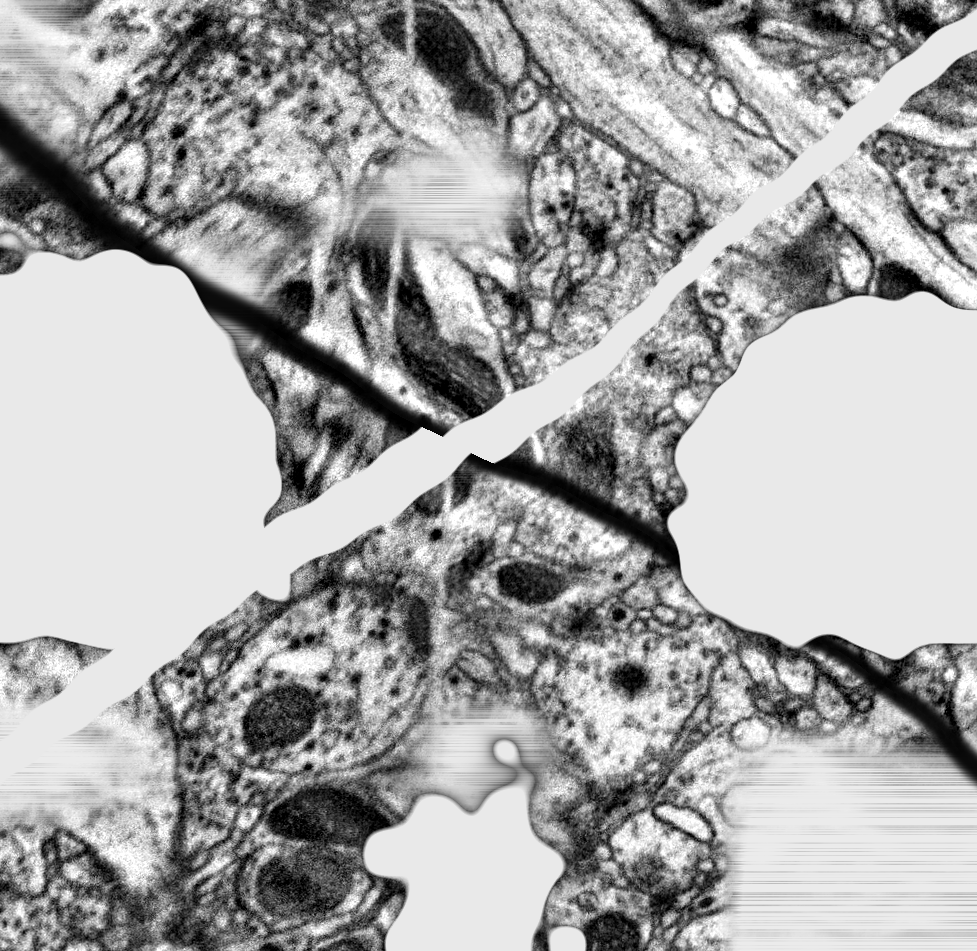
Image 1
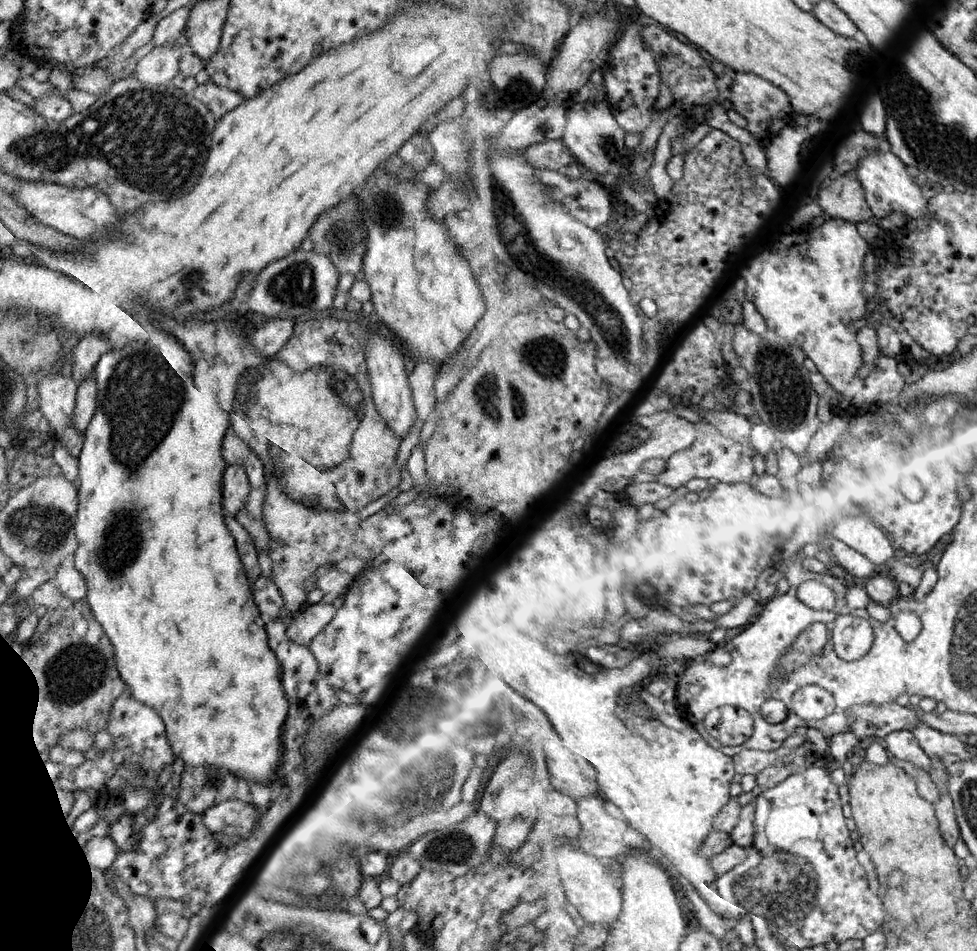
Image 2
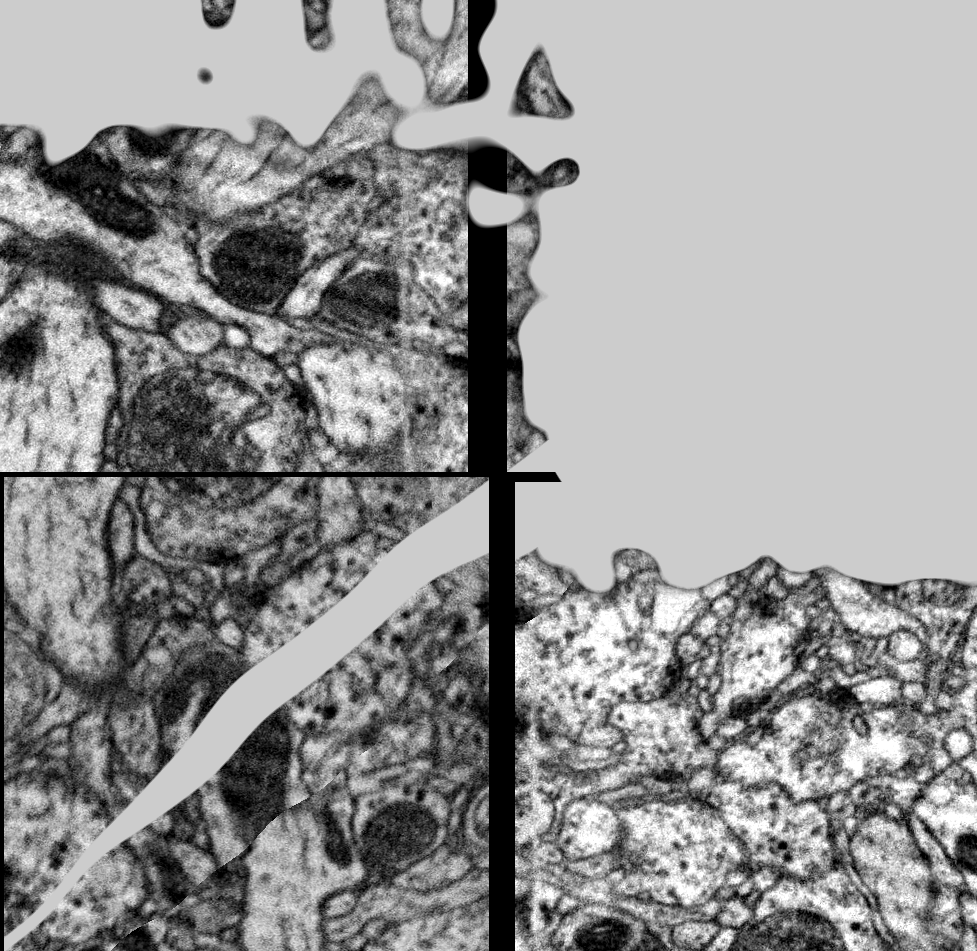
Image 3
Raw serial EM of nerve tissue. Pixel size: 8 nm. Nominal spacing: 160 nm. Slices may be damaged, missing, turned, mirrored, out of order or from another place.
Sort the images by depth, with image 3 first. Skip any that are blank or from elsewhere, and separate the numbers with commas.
3, 2, 1

